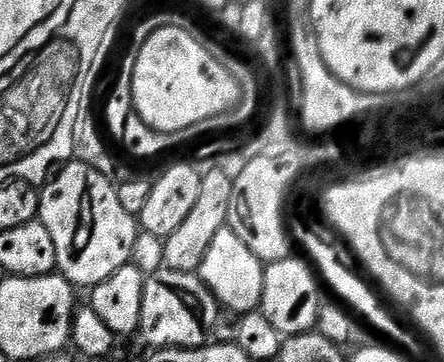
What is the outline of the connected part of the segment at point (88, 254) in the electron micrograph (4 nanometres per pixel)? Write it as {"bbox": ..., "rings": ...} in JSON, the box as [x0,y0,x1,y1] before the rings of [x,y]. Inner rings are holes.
{"bbox":[39,162,139,290],"rings":[[[69,162],[40,189],[39,223],[47,226],[51,240],[55,242],[60,275],[74,286],[82,284],[86,290],[106,283],[133,259],[133,247],[139,235],[139,224],[123,206],[123,202],[119,202],[119,194],[113,183],[110,177],[99,174],[99,170],[88,168],[80,162]]]}

